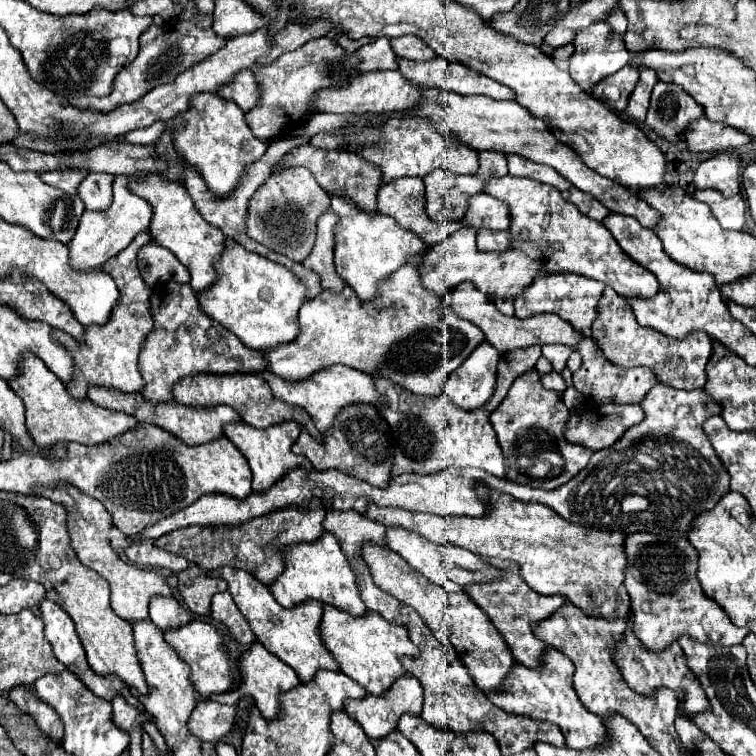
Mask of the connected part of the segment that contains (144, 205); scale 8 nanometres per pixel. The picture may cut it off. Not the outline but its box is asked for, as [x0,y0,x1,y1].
[67,175,151,271]

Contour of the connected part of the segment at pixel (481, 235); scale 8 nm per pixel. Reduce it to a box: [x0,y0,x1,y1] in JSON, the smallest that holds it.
[476,229,511,251]

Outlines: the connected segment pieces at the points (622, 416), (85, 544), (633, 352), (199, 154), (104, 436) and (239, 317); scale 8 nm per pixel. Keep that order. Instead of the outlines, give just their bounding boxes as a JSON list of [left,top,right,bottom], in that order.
[[565,401,645,451],[39,487,171,621],[593,287,713,391],[173,95,267,197],[9,355,137,449],[197,239,307,351]]

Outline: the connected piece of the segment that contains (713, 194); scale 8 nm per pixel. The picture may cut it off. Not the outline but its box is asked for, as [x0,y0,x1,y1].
[693,191,745,231]

